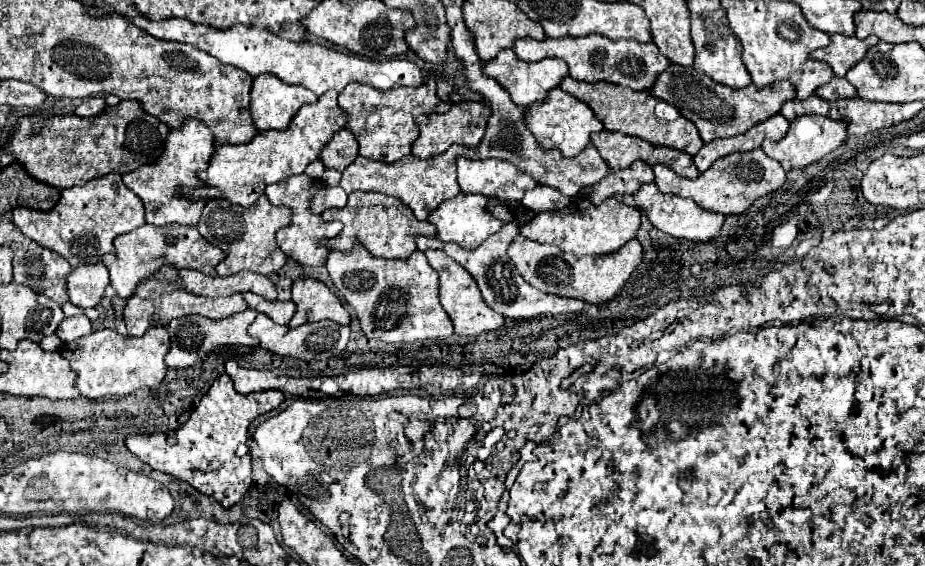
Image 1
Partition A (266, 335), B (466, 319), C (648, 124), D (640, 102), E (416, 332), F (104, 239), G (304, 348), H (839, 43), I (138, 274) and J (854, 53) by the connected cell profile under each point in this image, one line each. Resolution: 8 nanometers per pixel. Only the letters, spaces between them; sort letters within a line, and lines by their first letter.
A G
B
C D
E
F
H J
I

